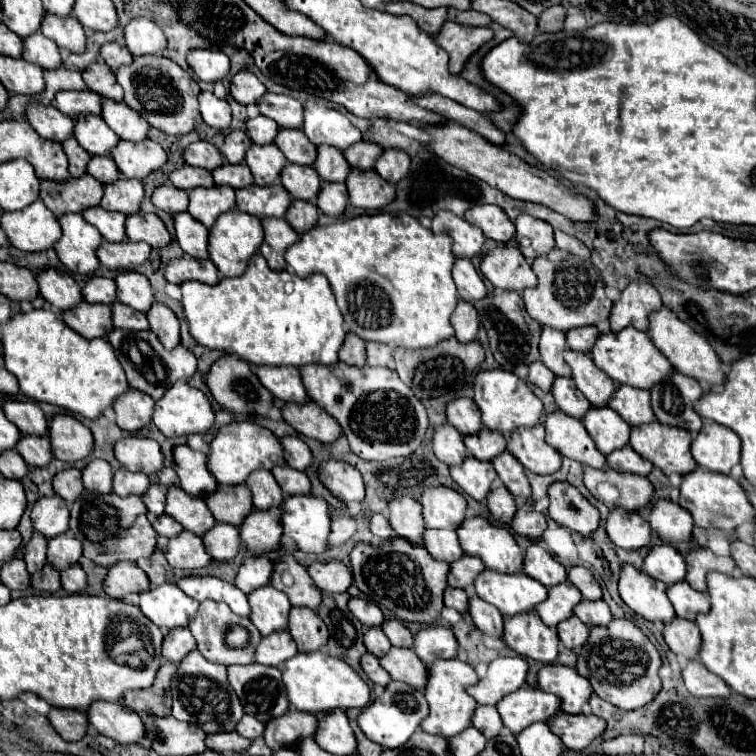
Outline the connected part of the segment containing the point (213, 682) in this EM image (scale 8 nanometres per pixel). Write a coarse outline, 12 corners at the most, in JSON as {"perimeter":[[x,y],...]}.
{"perimeter":[[187,653],[171,681],[173,717],[235,731],[243,707],[227,669]]}

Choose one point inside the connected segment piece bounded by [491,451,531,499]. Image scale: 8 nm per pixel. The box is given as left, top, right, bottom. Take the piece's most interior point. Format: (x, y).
(512, 475)

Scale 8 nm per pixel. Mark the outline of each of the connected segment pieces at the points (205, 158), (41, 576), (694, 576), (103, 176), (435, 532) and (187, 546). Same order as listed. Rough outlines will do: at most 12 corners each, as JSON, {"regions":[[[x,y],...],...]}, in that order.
{"regions":[[[207,141],[187,145],[187,165],[213,171],[223,163],[223,155]],[[45,563],[31,575],[37,593],[59,593],[59,571]],[[695,547],[685,557],[685,581],[707,591],[705,575],[719,571],[735,575],[735,561],[707,547]],[[91,157],[87,173],[101,183],[119,177],[111,157]],[[425,529],[421,545],[437,561],[463,557],[455,531]],[[185,529],[169,539],[165,559],[179,569],[211,563],[201,537]]]}

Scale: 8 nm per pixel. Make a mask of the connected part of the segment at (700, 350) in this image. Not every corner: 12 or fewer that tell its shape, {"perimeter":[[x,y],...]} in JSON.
{"perimeter":[[669,307],[649,315],[649,337],[671,365],[721,385],[721,361],[705,337]]}

